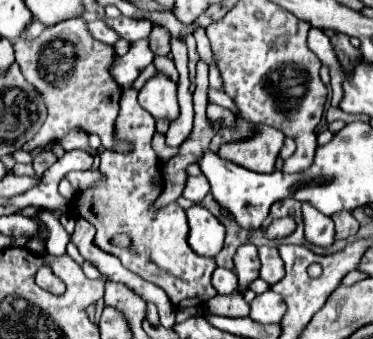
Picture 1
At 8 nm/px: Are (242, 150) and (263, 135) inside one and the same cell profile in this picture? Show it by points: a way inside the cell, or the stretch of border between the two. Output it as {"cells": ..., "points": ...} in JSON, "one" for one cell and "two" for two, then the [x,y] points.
{"cells":"one","points":[[254,144]]}

